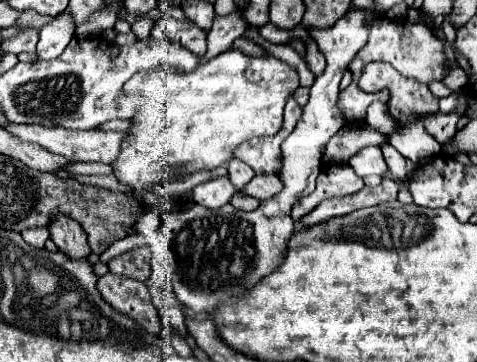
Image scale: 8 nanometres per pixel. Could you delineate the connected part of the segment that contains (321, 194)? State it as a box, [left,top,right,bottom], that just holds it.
[293,164,363,220]

